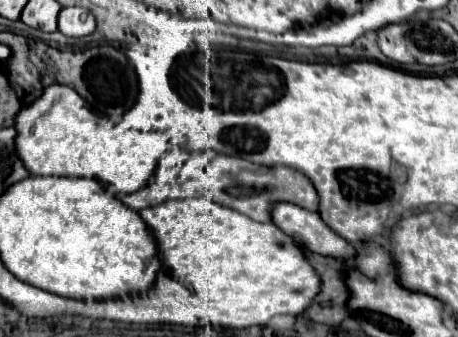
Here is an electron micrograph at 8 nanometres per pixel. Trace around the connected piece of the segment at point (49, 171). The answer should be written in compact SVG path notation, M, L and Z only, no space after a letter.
M50 85L42 97L22 107L16 115L16 153L32 175L66 175L88 177L104 183L102 187L116 193L134 193L148 183L156 163L170 149L164 133L116 131L110 117L94 113L74 89L66 85Z

